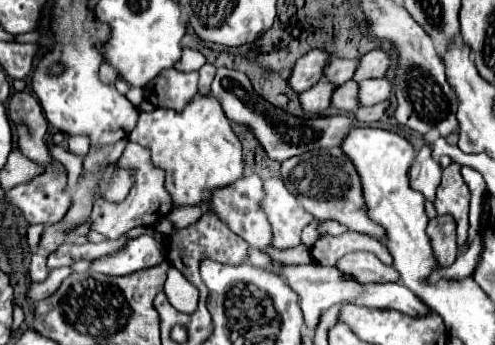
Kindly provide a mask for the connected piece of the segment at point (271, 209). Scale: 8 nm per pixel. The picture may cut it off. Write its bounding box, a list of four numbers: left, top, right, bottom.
[259,179,313,249]

